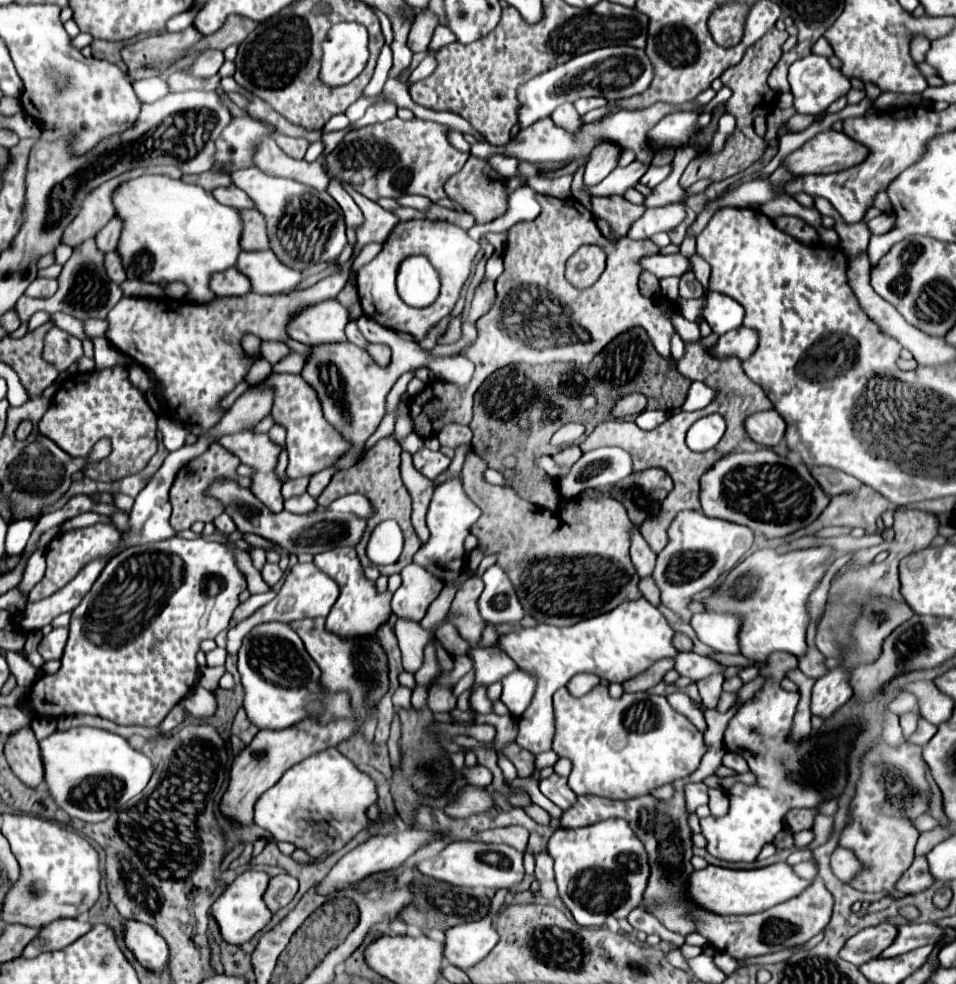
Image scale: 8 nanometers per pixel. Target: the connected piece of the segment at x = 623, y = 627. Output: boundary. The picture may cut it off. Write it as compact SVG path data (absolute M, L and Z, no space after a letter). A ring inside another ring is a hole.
M640 597L636 601L620 603L614 611L580 621L572 627L540 623L538 627L522 629L498 639L498 647L504 649L520 667L502 679L504 689L500 697L512 717L518 717L516 743L534 755L550 751L554 739L552 695L560 687L564 687L578 673L594 673L610 683L624 683L626 679L646 671L654 661L674 657L678 651L672 647L672 635L674 629L668 625L664 615ZM526 671L530 671L536 681Z

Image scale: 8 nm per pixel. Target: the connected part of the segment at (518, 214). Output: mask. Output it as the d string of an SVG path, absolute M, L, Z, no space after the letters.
M528 185L515 190L509 197L508 208L504 215L490 223L475 224L468 234L472 239L478 241L488 232L504 232L520 221L534 220L541 211L536 201L537 194Z

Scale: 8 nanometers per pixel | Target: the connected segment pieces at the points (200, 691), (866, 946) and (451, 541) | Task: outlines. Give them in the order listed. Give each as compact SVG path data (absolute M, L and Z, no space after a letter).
M194 687L184 699L182 705L186 711L198 719L208 719L216 711L216 697L204 687Z
M880 923L874 927L866 927L846 941L844 949L840 951L840 957L860 967L862 963L878 957L886 947L890 947L894 937L898 935L896 929L898 927L892 923Z
M452 479L452 481L438 485L434 489L434 497L430 501L428 515L426 515L430 539L414 555L414 563L426 567L440 581L456 581L458 575L462 573L462 567L464 567L464 539L470 533L470 527L478 521L480 513L482 511L464 493L460 479Z

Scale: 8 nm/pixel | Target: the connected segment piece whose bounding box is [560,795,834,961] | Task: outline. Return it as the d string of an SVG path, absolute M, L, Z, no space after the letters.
M598 795L578 796L578 805L564 811L560 817L562 827L586 827L604 821L610 817L622 817L630 823L636 837L644 843L648 855L650 855L650 879L648 887L644 891L644 899L648 903L648 911L656 915L670 931L676 931L680 935L688 933L700 933L708 939L708 943L722 953L728 953L730 957L742 961L748 957L758 957L766 953L776 953L786 947L802 945L830 923L832 917L832 905L834 897L824 887L820 875L812 881L808 891L802 891L802 895L784 901L782 905L774 905L766 911L754 913L754 915L726 915L720 917L716 913L708 913L694 903L690 903L680 891L686 889L686 879L690 877L690 871L694 867L690 865L692 859L692 829L688 825L688 811L684 801L660 801L652 795L642 795L626 801L612 801L602 799Z

